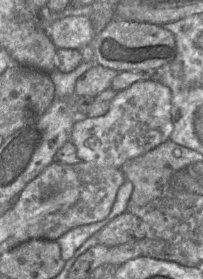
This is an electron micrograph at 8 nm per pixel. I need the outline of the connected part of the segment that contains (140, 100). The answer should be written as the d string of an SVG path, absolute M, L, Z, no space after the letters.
M156 79L141 80L117 92L106 114L77 119L70 141L75 145L78 157L83 162L121 168L126 161L169 140L173 132L171 99L169 87Z

